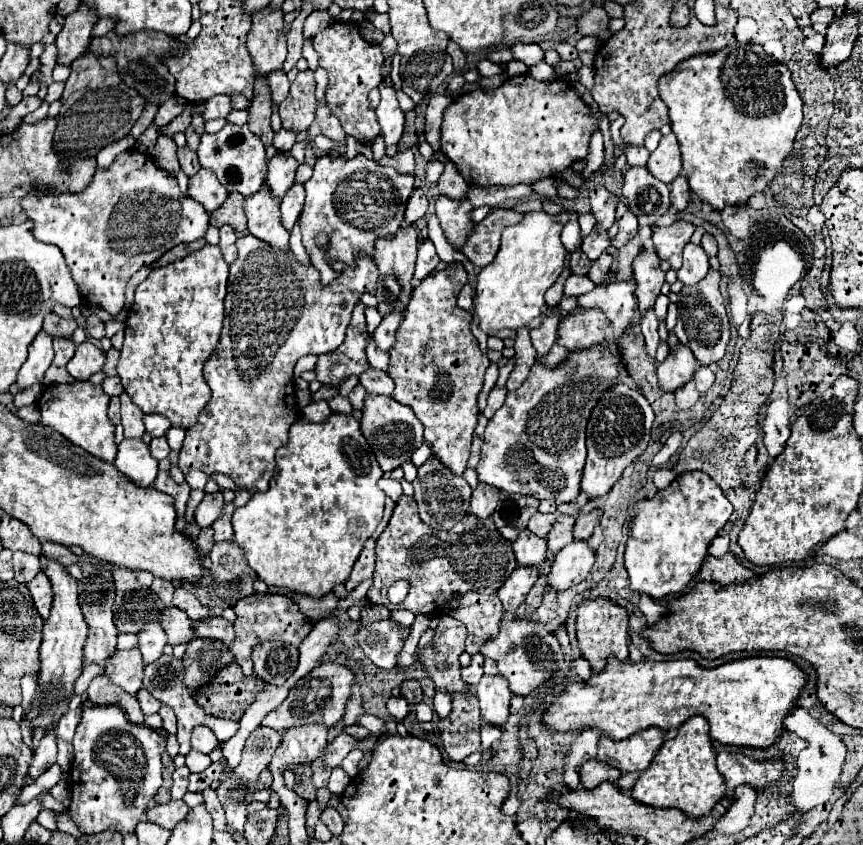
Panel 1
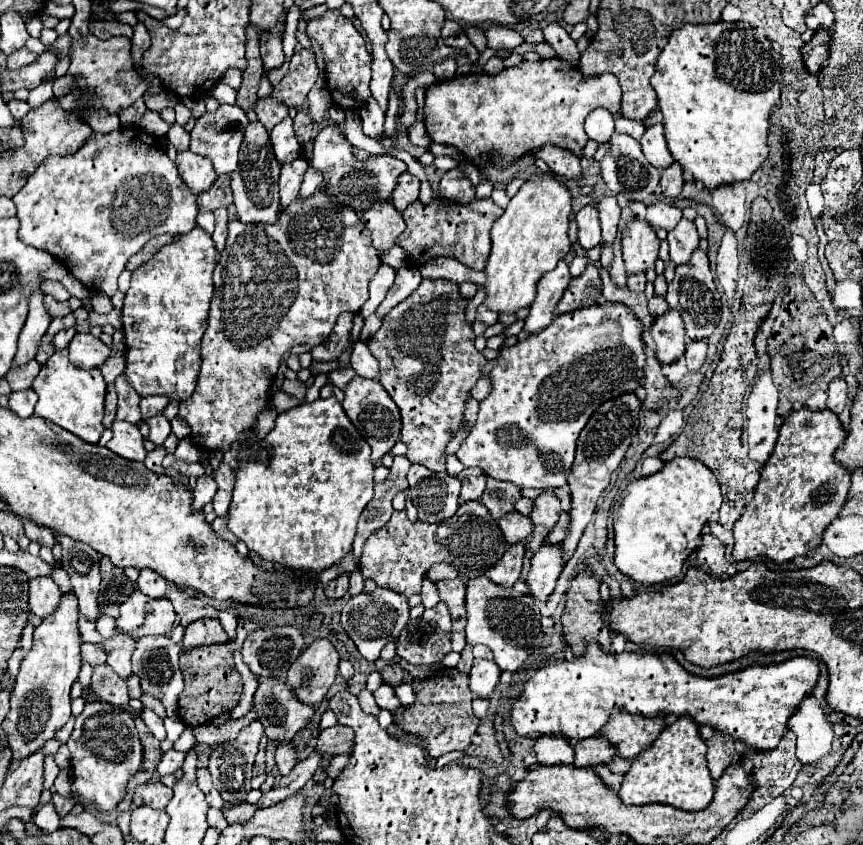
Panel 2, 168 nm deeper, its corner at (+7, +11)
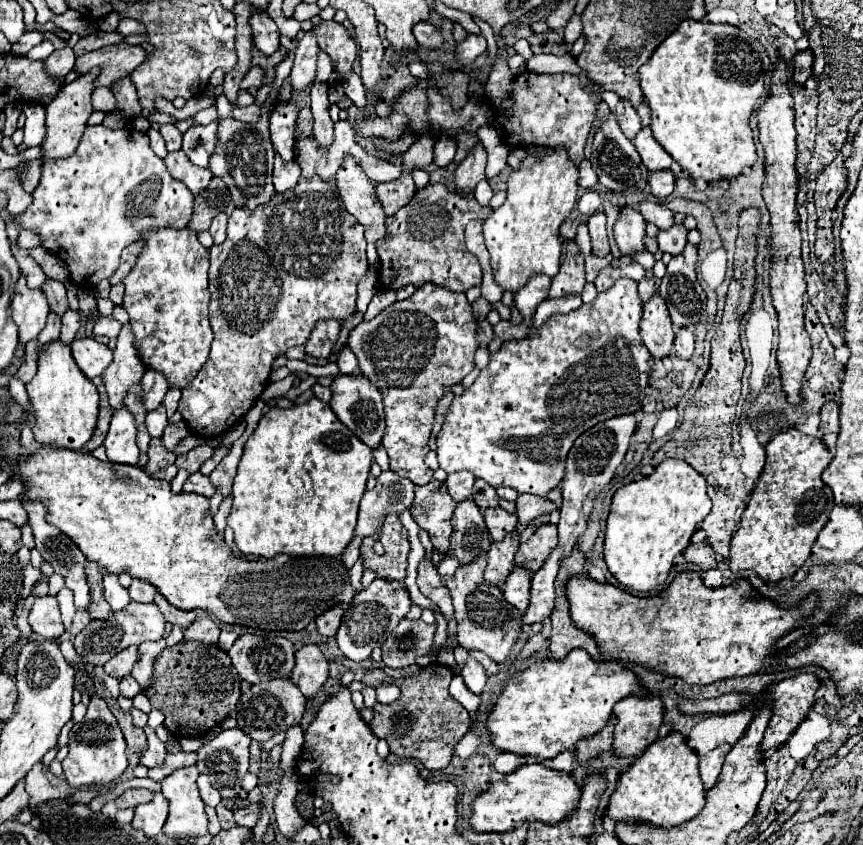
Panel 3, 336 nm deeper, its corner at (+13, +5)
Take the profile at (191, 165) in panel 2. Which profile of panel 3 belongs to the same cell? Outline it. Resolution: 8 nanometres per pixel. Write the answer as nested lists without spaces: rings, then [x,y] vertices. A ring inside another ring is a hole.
[[[184,151],[168,153],[164,163],[168,167],[168,173],[172,177],[176,177],[178,181],[182,181],[192,191],[192,195],[198,195],[212,179],[212,171],[190,163],[190,159],[184,155]]]

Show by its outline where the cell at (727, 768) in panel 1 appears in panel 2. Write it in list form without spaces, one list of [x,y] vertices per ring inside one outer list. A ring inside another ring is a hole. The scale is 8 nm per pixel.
[[[716,733],[712,739],[706,741],[708,745],[708,755],[706,755],[706,761],[708,761],[708,769],[710,769],[710,775],[714,781],[720,779],[722,771],[730,765],[732,757],[730,753],[724,751],[724,743],[722,743],[722,733]]]

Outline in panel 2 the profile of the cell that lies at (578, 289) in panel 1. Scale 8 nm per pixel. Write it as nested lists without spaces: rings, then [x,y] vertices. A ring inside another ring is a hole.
[[[560,261],[554,271],[546,273],[542,281],[538,281],[536,299],[534,305],[530,305],[530,315],[526,317],[526,325],[524,325],[526,331],[538,333],[554,321],[556,303],[562,299],[568,281],[570,281],[570,271],[564,261]]]

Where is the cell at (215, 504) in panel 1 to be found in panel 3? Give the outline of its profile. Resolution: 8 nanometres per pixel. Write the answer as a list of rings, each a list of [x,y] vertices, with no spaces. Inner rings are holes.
[[[192,473],[188,477],[188,481],[184,483],[184,491],[186,493],[198,493],[198,495],[204,495],[204,497],[212,497],[214,495],[214,487],[210,483],[210,479],[202,473]]]

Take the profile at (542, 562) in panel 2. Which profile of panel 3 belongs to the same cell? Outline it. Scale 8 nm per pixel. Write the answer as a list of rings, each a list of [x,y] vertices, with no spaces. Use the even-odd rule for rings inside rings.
[[[516,567],[506,579],[504,597],[508,599],[508,603],[512,603],[520,611],[528,609],[528,603],[530,603],[530,581],[532,581],[532,573],[528,569],[524,569],[524,567]]]

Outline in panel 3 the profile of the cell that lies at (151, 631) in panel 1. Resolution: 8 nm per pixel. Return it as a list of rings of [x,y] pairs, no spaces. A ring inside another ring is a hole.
[[[104,573],[104,597],[110,603],[110,607],[112,607],[114,613],[126,609],[126,605],[130,603],[130,595],[118,583],[118,575],[110,575],[110,573]]]

